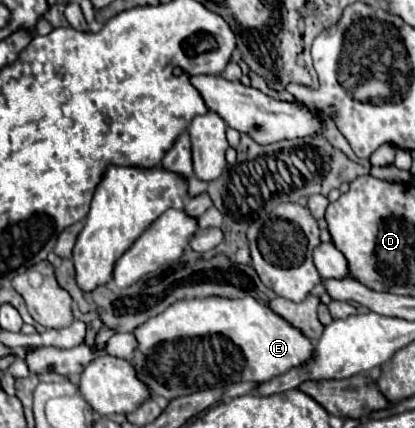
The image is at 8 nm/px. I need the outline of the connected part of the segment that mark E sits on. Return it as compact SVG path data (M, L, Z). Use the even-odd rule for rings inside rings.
M206 296L198 300L178 300L170 304L164 312L152 316L144 324L132 330L138 346L128 360L134 364L138 380L146 384L152 396L162 396L166 400L180 398L192 392L200 392L206 388L222 388L226 384L236 382L266 382L282 372L304 364L312 352L312 342L302 336L296 328L292 328L286 320L274 314L266 304L254 300L252 296L244 296L242 300L226 300L220 296Z

